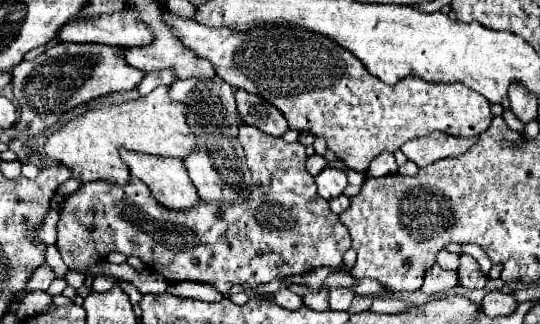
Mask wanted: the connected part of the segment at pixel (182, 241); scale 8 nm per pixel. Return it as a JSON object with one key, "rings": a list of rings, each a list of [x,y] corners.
{"rings":[[[241,126],[239,128],[239,134],[241,134],[241,144],[245,148],[245,154],[247,154],[247,166],[251,170],[251,176],[253,176],[254,192],[257,190],[257,200],[254,200],[254,192],[249,190],[249,196],[245,200],[237,204],[221,204],[219,202],[205,202],[205,200],[199,200],[193,208],[189,210],[169,210],[165,208],[163,204],[159,204],[157,200],[153,200],[153,194],[149,192],[149,188],[145,184],[141,184],[141,180],[129,180],[127,184],[113,184],[113,182],[107,182],[107,180],[97,180],[97,182],[87,182],[83,184],[77,192],[73,192],[71,196],[65,198],[65,204],[59,212],[59,224],[57,224],[57,248],[61,252],[61,258],[63,262],[67,264],[69,270],[75,270],[75,272],[83,272],[87,270],[89,266],[101,262],[107,258],[109,252],[117,250],[117,252],[123,252],[125,256],[135,256],[139,258],[145,266],[149,266],[151,270],[155,272],[161,272],[169,282],[183,282],[183,280],[191,280],[191,282],[203,282],[203,284],[211,284],[215,290],[219,290],[221,294],[227,294],[233,286],[241,286],[241,288],[257,288],[259,284],[267,284],[275,278],[287,278],[287,276],[301,276],[301,274],[307,274],[315,268],[321,268],[321,266],[329,266],[329,268],[341,268],[343,264],[343,254],[351,248],[351,236],[349,236],[349,230],[339,222],[339,216],[333,214],[329,210],[329,204],[327,200],[319,198],[317,200],[317,188],[315,188],[315,180],[313,176],[305,170],[305,160],[307,160],[307,154],[305,154],[305,146],[301,142],[293,142],[293,144],[287,144],[283,138],[275,138],[275,136],[269,136],[253,126]]]}

